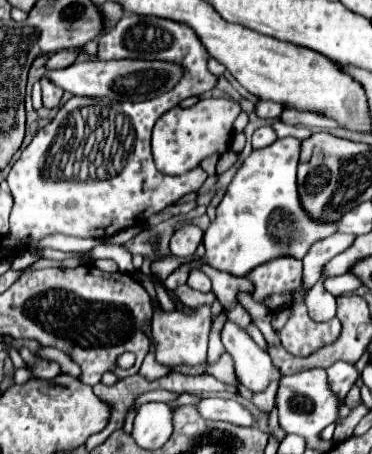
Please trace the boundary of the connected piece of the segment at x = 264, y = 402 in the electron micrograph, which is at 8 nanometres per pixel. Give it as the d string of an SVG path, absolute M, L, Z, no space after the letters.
M270 384L270 390L264 390L262 394L254 394L254 396L252 396L252 402L254 402L258 408L270 412L270 410L274 408L274 384Z

